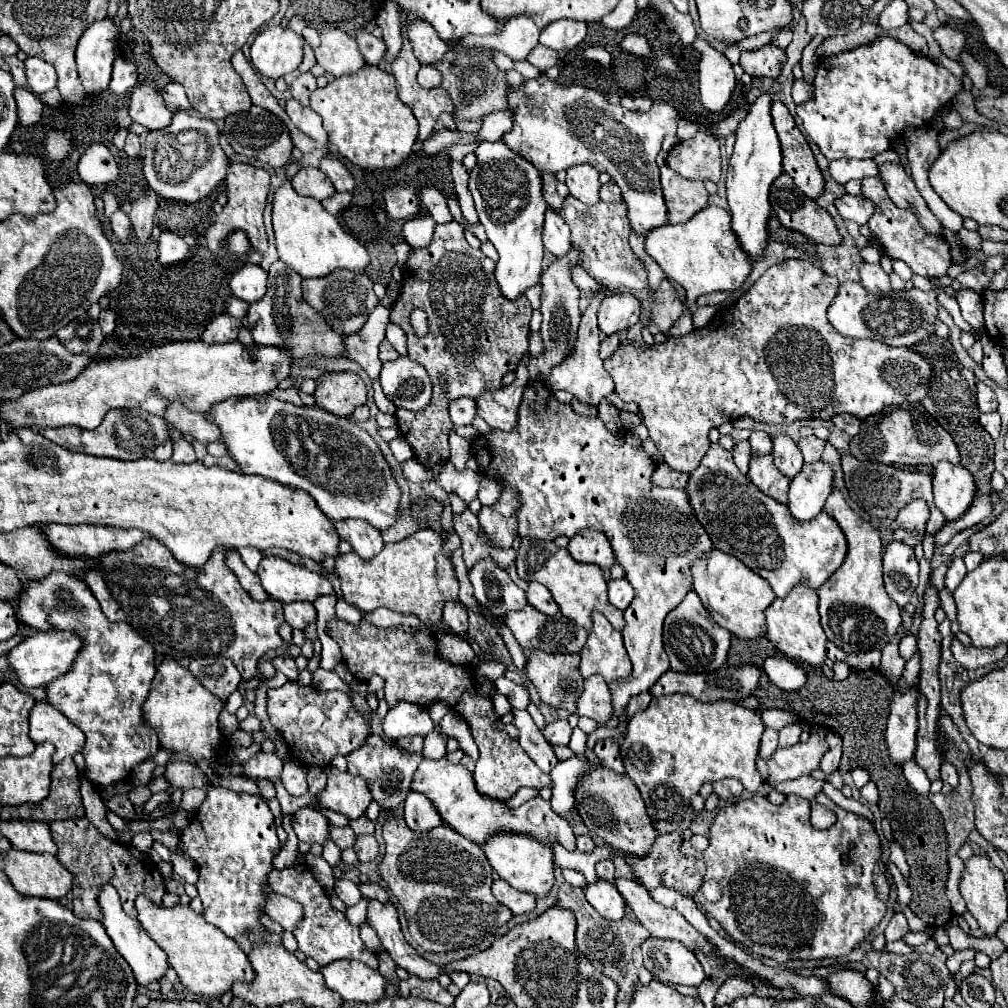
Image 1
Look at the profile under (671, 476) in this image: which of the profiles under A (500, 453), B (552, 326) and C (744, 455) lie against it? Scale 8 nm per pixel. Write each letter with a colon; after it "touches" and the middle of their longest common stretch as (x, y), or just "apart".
A: touches (660, 486)
B: apart
C: apart

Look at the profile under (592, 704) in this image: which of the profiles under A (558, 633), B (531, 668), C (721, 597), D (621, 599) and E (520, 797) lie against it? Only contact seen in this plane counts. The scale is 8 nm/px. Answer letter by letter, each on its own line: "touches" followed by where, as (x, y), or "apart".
A: apart
B: touches (579, 696)
C: apart
D: apart
E: apart

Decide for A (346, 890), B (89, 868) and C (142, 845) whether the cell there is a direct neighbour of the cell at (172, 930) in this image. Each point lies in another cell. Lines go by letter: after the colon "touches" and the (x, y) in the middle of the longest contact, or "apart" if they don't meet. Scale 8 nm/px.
A: apart
B: touches (148, 899)
C: apart

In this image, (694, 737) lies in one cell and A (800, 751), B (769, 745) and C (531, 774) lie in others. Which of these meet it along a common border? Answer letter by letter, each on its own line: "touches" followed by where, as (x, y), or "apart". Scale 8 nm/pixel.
A: touches (758, 769)
B: touches (760, 742)
C: apart

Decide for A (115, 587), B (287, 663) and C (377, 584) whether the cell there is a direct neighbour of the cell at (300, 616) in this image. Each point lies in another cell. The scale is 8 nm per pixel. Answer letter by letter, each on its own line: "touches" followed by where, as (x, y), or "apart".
A: touches (283, 613)
B: apart
C: apart

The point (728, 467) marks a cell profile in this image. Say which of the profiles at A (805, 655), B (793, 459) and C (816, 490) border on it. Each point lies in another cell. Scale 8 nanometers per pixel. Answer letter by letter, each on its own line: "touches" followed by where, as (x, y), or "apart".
A: touches (794, 586)
B: apart
C: touches (799, 519)

